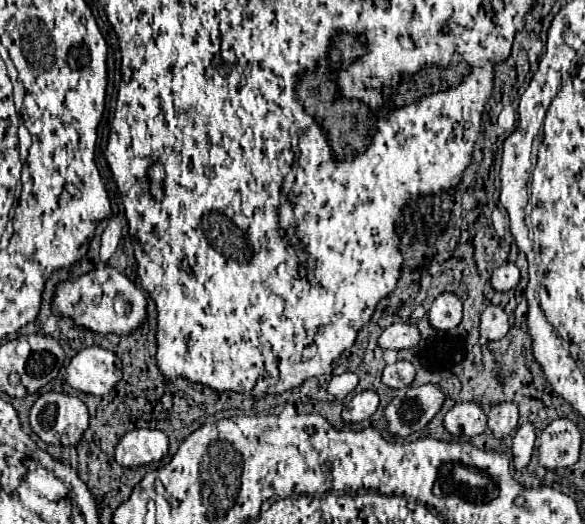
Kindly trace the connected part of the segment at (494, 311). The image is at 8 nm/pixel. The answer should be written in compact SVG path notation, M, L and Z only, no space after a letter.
M489 305L483 313L481 313L481 325L479 325L479 333L483 343L487 341L499 341L501 337L505 337L509 331L509 317L503 311L503 307L499 305Z

